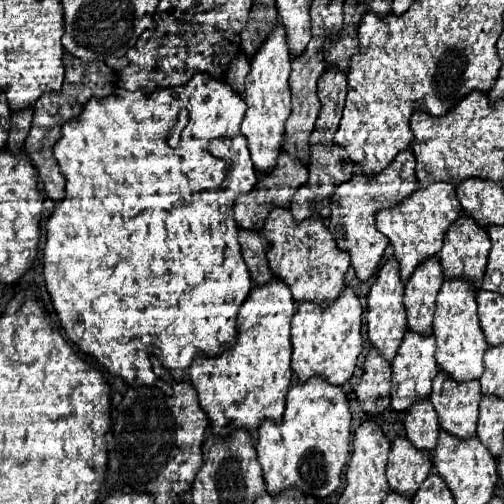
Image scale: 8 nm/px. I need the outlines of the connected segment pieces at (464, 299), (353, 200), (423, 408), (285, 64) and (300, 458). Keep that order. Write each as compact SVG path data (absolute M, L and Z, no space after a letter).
M452 279L444 281L442 289L436 299L436 311L434 311L434 337L438 343L436 349L436 361L448 377L454 381L472 381L480 379L484 373L484 351L488 349L488 343L480 331L478 325L478 313L476 313L476 293L472 291L470 283L464 283L464 279Z
M402 151L390 167L382 173L368 177L368 175L354 175L352 181L336 187L332 197L332 215L330 215L330 233L338 245L338 249L348 251L352 257L352 267L360 281L368 281L380 267L384 251L388 247L388 239L376 229L376 211L380 207L392 207L404 201L412 191L418 189L416 173L414 173L414 155L412 151Z
M428 399L418 401L416 407L412 407L408 411L408 415L404 419L404 427L406 427L408 441L432 457L432 453L436 449L440 425L438 425L436 411Z
M278 23L276 29L270 33L270 37L262 43L260 51L254 55L254 59L250 63L250 75L246 77L246 91L244 91L248 109L246 109L246 117L242 121L242 135L248 139L252 163L258 173L270 173L282 151L284 123L292 109L290 87L288 87L290 63L292 63L292 59L288 53L286 31Z
M322 377L290 387L282 423L266 421L256 433L258 461L264 471L266 489L278 495L286 489L300 489L304 495L330 497L342 485L342 471L350 455L350 407L340 387L330 385Z

